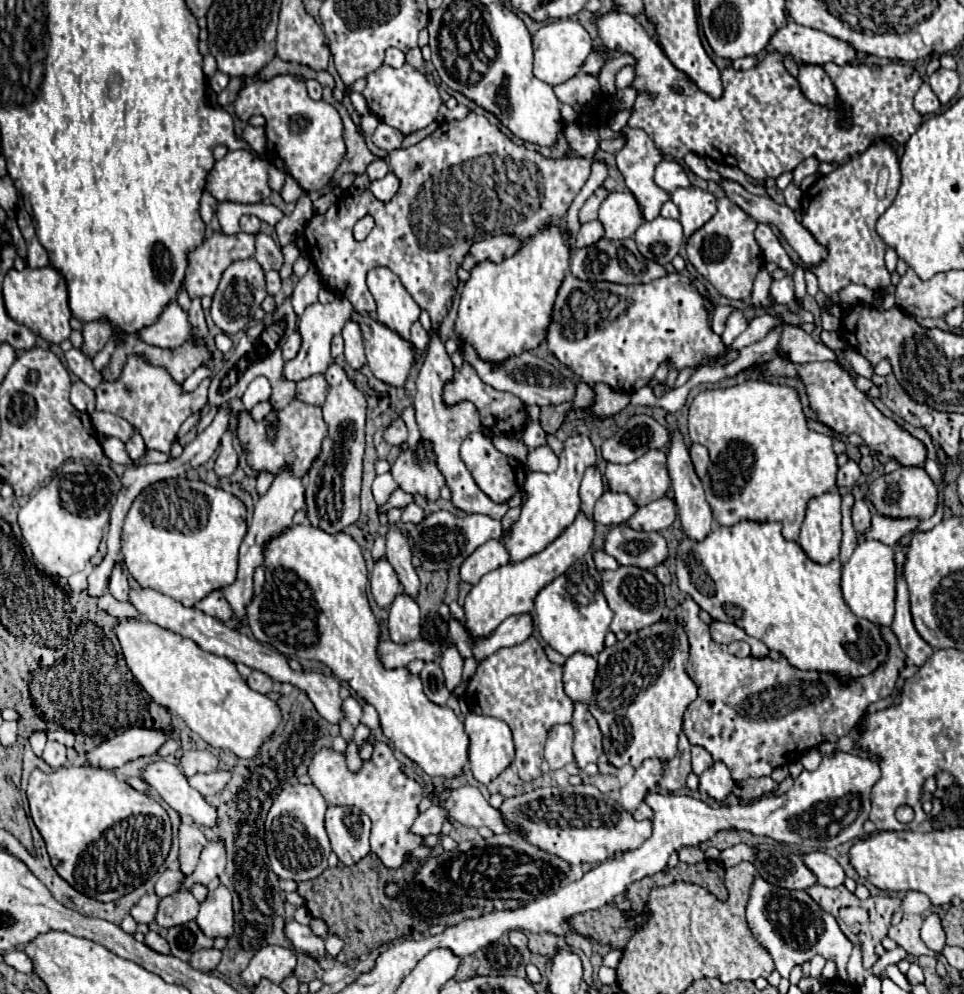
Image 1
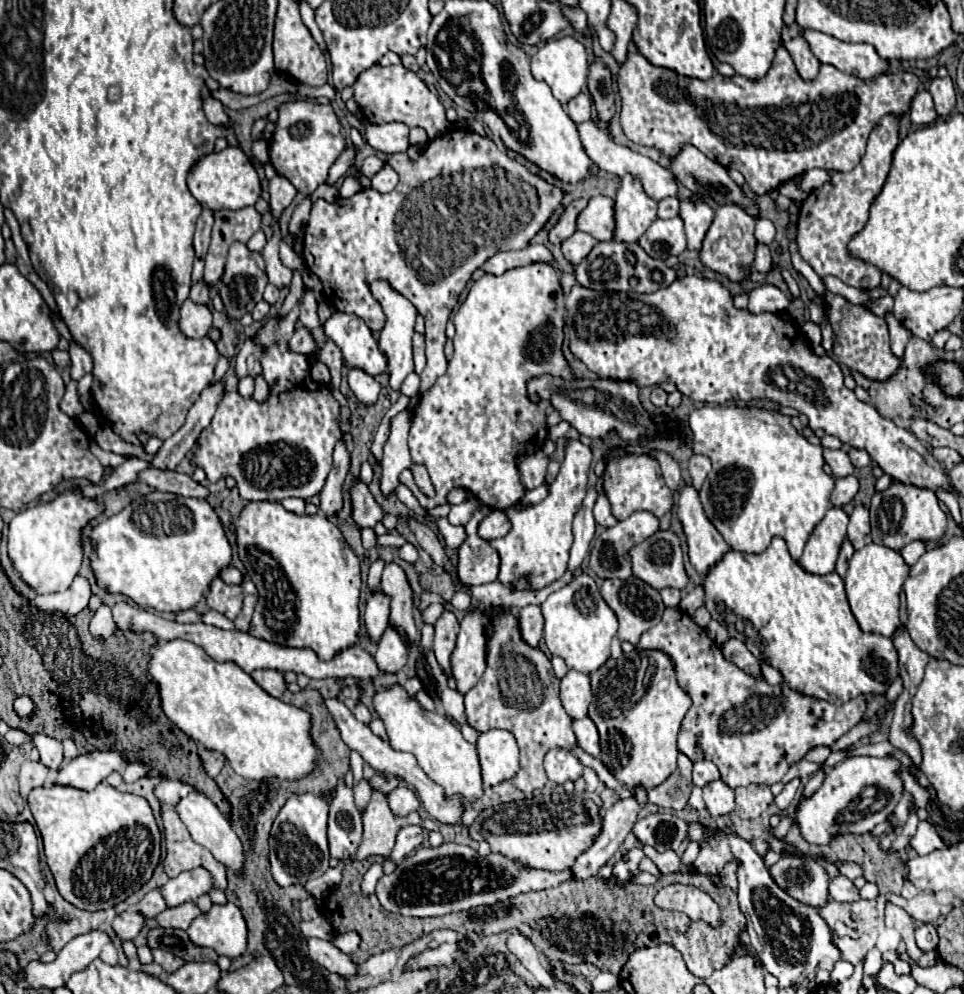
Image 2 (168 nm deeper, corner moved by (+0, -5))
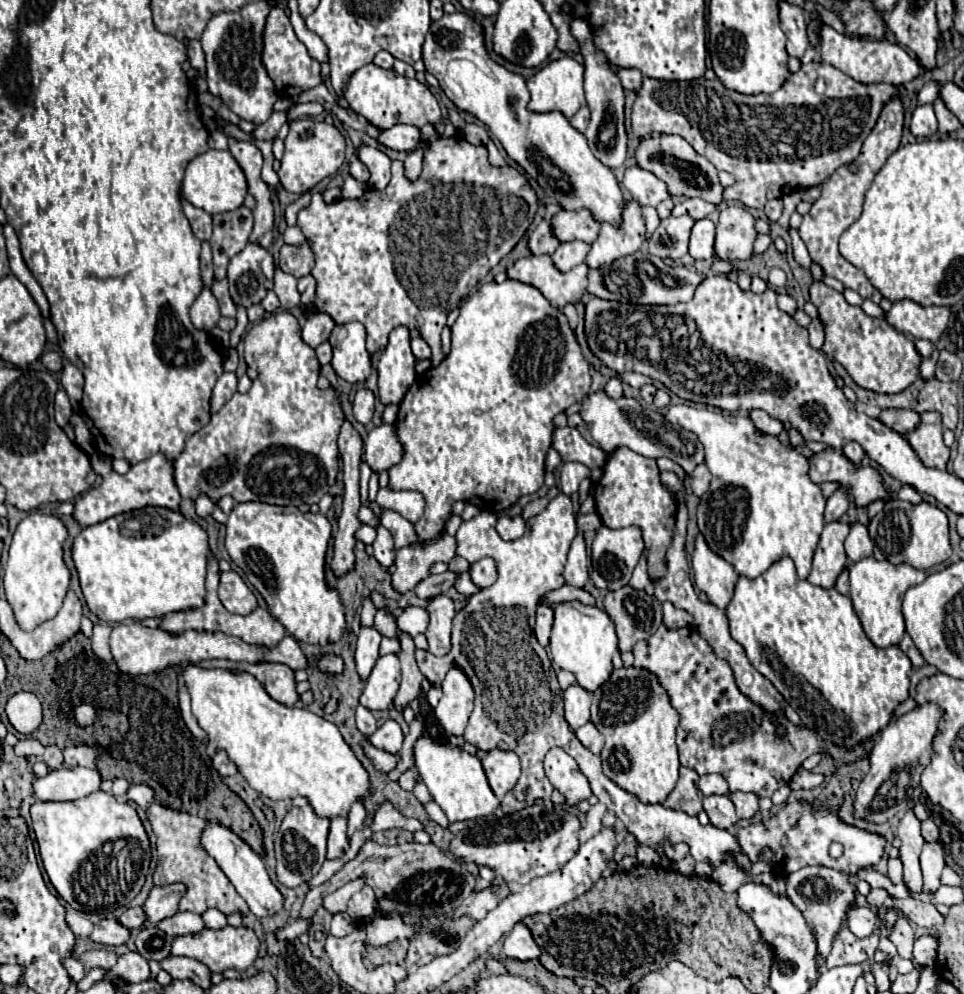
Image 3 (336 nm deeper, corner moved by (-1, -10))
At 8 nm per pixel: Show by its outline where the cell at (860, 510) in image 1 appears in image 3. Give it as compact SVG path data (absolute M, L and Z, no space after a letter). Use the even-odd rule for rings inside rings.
M852 523L850 525L850 533L846 537L846 555L852 563L856 563L858 559L864 559L868 555L872 555L872 541L868 537L868 527L862 523Z

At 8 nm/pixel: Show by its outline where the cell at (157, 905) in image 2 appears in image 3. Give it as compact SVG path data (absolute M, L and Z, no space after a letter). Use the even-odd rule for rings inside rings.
M130 907L126 909L120 919L118 919L122 925L130 927L130 929L140 929L146 921L146 915L144 915L144 909L142 907Z

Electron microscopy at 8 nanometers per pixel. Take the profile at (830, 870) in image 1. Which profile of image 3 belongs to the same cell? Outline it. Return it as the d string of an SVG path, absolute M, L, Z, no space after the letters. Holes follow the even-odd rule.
M852 905L846 911L846 925L858 937L868 937L874 931L876 923L878 923L878 915L872 913L870 907Z

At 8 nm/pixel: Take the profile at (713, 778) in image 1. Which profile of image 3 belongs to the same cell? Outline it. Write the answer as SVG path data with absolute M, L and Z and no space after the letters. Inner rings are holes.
M728 795L704 797L704 811L708 813L710 823L714 827L720 827L720 829L726 829L726 831L734 831L734 825L738 821L738 817L736 817L734 803L730 801Z

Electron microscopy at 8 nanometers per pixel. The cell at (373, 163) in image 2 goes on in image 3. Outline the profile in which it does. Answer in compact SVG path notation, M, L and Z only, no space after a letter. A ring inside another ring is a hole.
M354 161L354 163L350 165L350 175L352 175L354 179L362 181L362 183L366 183L366 181L370 179L370 171L368 171L368 167L366 167L362 161Z

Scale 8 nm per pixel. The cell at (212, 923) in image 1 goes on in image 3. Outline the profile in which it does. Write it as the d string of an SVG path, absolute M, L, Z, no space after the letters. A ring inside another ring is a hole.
M226 925L222 929L208 929L208 927L204 927L200 933L190 933L190 935L176 937L174 943L172 943L170 955L182 955L182 957L198 959L210 971L222 973L224 969L236 969L236 971L248 969L256 961L256 957L258 957L258 947L260 947L260 941L258 941L258 937L256 937L256 933L252 929Z

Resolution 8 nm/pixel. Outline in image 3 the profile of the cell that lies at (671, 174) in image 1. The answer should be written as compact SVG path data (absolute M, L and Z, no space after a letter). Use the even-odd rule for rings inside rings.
M638 165L626 167L622 187L630 191L632 199L638 201L640 205L650 205L656 207L660 201L670 199L670 191L664 181L660 181L654 173L640 169Z

